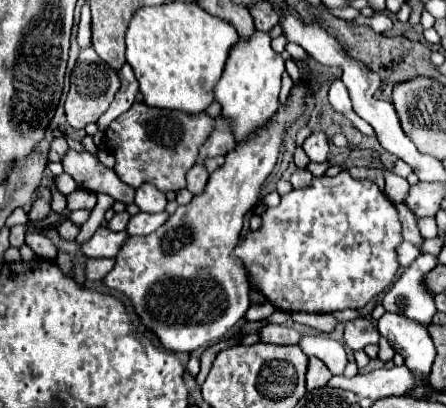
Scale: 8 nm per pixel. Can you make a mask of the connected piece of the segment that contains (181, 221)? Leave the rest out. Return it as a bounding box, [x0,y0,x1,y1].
[103,81,307,353]

